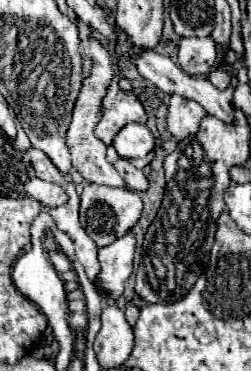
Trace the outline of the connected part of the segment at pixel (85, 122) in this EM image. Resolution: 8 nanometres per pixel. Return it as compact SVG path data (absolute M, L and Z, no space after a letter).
M90 37L86 41L86 55L92 61L92 69L90 69L90 75L82 81L82 89L80 89L80 95L76 99L76 105L74 105L74 111L72 111L72 121L70 121L70 127L68 127L68 149L70 149L70 155L72 155L72 165L84 177L84 181L88 181L88 183L100 183L100 185L108 185L108 187L128 189L126 181L118 175L118 171L106 159L108 145L94 135L94 129L100 121L102 99L104 99L104 95L110 87L110 81L118 73L118 65L114 65L114 55L108 51L108 47L104 47L96 37Z

